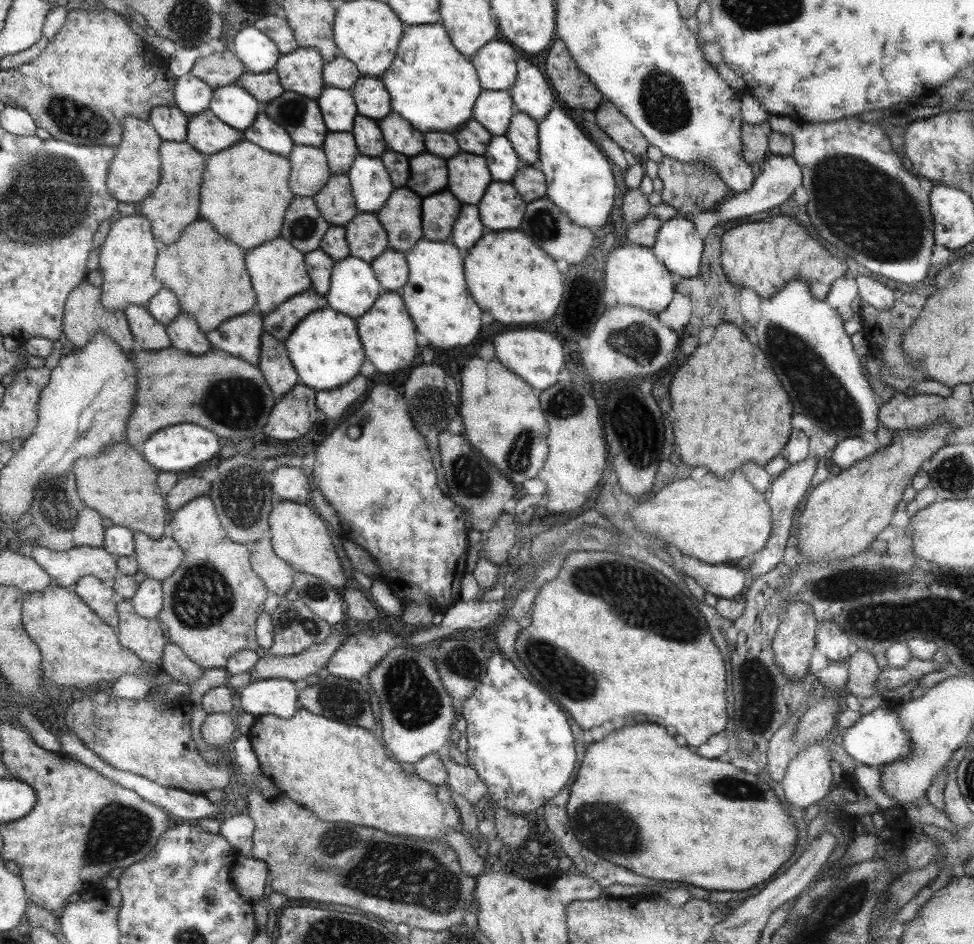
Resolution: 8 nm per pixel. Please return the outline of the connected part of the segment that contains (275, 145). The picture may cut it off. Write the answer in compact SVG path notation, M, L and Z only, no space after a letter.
M260 112L254 123L242 133L242 140L259 145L267 152L288 157L293 150L294 141L281 125L275 124L269 115Z

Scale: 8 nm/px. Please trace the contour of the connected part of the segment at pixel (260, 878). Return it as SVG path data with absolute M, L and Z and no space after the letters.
M239 856L234 867L231 867L234 888L245 897L245 900L255 903L265 892L267 869L265 862L261 860Z

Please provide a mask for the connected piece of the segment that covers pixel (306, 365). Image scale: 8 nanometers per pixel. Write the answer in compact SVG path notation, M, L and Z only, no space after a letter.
M331 307L320 308L298 321L294 331L286 338L287 352L295 372L299 372L299 382L315 390L337 388L357 376L359 366L363 364L363 348L360 336L357 336L357 321L335 312Z

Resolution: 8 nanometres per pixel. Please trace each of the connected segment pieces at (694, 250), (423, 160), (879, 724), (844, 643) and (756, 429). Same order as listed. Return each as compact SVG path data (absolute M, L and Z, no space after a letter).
M675 216L659 227L655 244L650 248L671 274L692 280L699 272L703 242L693 223L684 216Z
M427 153L408 158L409 176L406 187L420 197L429 196L445 189L447 170L445 159Z
M885 705L868 714L861 715L853 727L846 728L840 736L840 746L845 752L868 767L885 766L897 759L902 759L910 754L910 737L906 735L906 729L899 718L899 707L889 709Z
M831 621L819 622L818 630L815 633L815 641L818 644L817 651L828 662L849 660L850 654L854 650L847 634Z
M718 324L710 341L697 345L675 372L669 388L675 412L673 442L681 462L705 466L718 478L725 478L747 462L764 467L782 452L790 438L792 405L788 393L771 372L766 353L749 341L737 325Z

